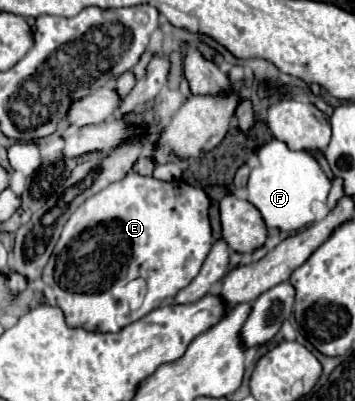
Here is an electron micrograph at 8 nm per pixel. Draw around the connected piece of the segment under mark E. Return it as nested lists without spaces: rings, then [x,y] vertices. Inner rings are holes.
[[[136,172],[126,174],[124,180],[114,182],[88,198],[68,218],[52,258],[48,260],[42,274],[46,284],[46,302],[64,312],[66,324],[70,328],[84,328],[92,332],[116,332],[144,318],[144,314],[160,308],[168,298],[174,298],[200,272],[200,266],[214,242],[208,208],[210,200],[202,188],[190,186],[186,182],[162,182],[152,176],[140,176]],[[136,276],[146,280],[148,292],[142,306],[138,310],[130,310],[124,296],[124,286]]]

